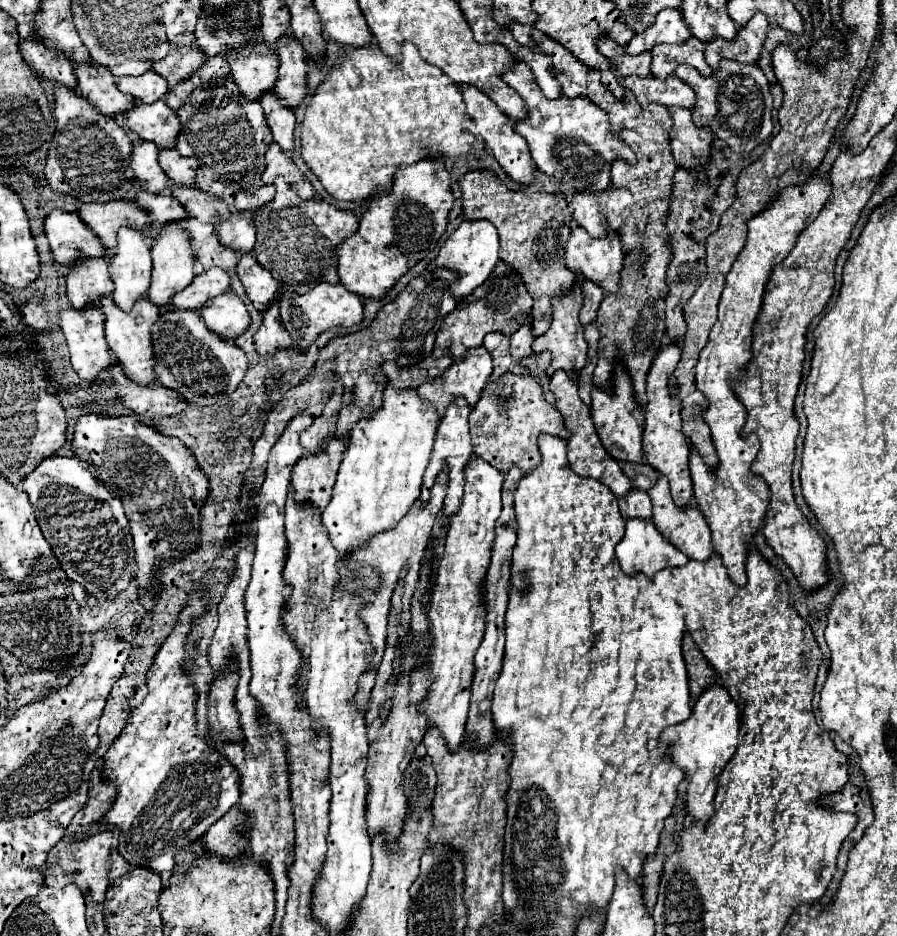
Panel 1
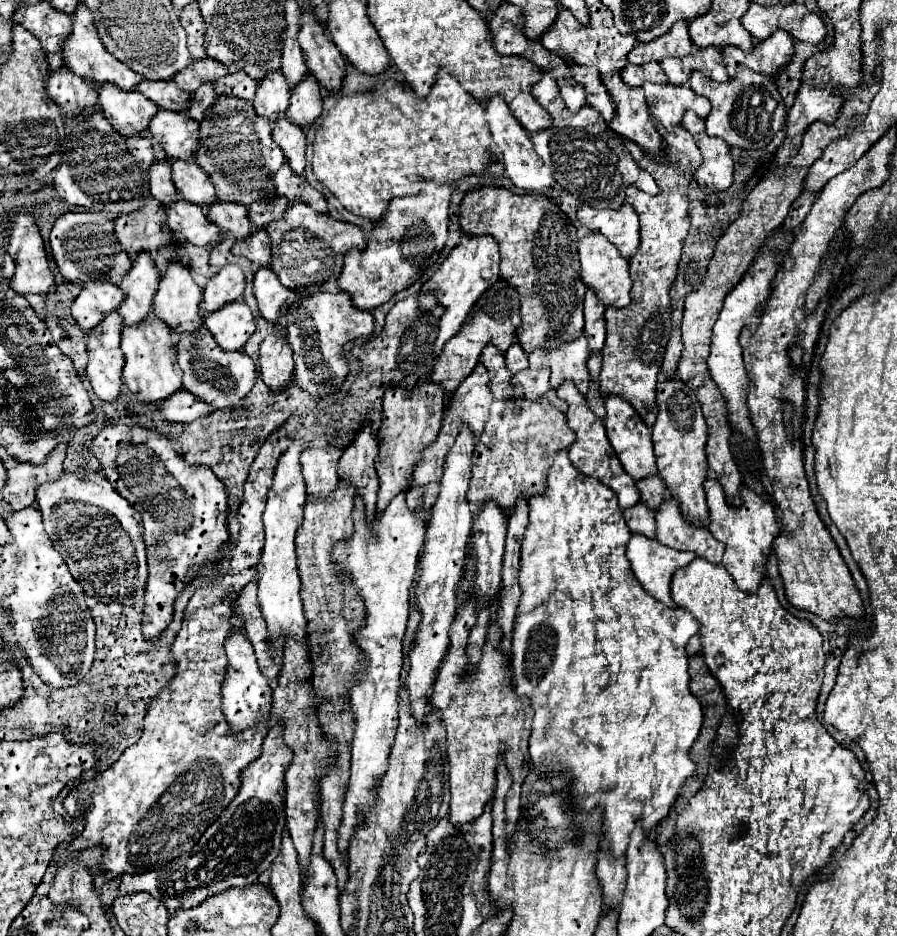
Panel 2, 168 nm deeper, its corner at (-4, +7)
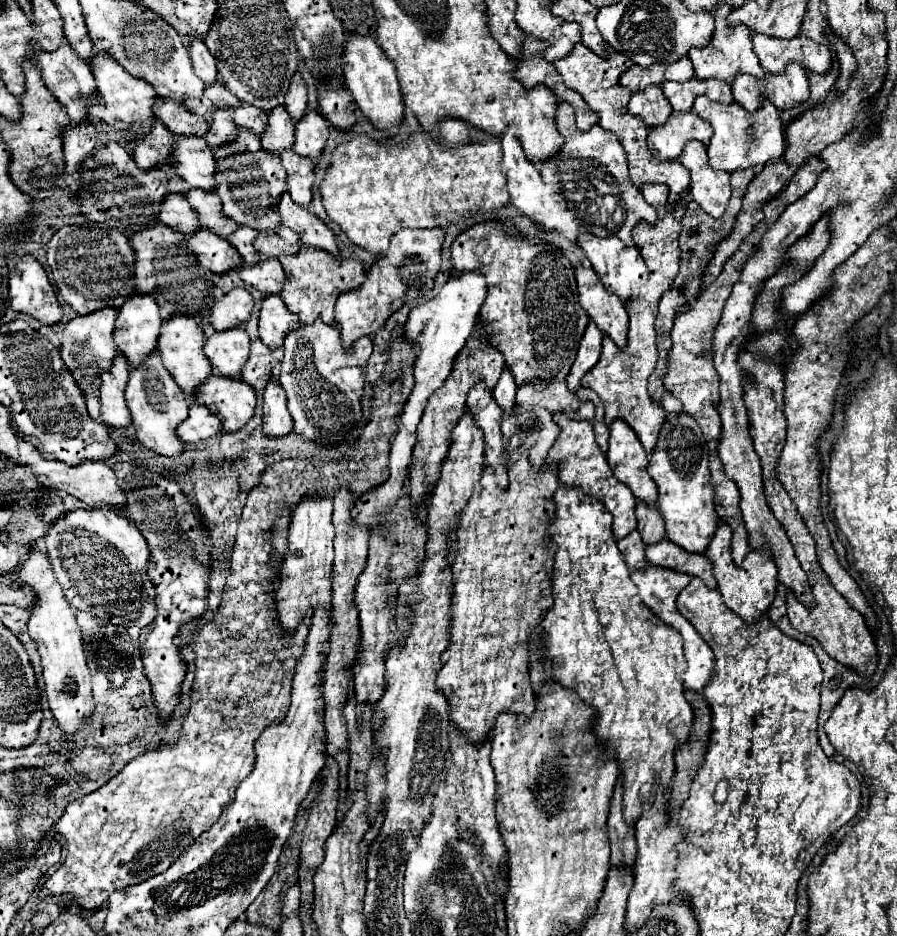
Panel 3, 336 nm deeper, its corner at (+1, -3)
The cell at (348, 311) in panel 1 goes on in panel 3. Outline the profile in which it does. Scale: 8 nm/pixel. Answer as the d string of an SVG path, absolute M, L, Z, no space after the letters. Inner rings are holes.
M325 323L301 325L299 329L291 331L285 337L285 359L281 363L281 387L287 393L287 407L295 421L295 433L301 435L305 441L317 441L325 447L333 447L345 441L347 433L355 429L363 419L361 397L365 387L365 363L371 357L373 343L369 337L359 339L351 349L343 349L341 337L337 327Z

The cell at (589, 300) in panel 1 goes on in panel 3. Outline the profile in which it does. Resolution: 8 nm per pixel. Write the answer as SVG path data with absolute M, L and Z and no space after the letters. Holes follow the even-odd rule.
M589 321L587 325L587 331L583 335L583 341L581 341L581 347L577 351L577 359L571 367L571 373L567 375L567 387L571 393L575 393L581 385L581 377L599 361L599 355L601 355L601 331L597 327L593 327L593 323Z

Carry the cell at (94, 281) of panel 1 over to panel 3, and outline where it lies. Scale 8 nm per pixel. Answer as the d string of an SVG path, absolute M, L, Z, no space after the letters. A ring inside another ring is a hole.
M105 307L95 311L93 315L79 315L67 323L59 351L73 379L97 379L97 375L101 375L113 365L113 359L117 355L117 347L113 343L115 319L117 319L117 311L111 307Z

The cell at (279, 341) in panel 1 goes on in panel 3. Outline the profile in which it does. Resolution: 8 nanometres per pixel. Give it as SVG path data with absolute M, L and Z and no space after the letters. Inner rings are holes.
M267 383L263 395L263 433L267 437L283 437L293 431L293 419L287 411L287 399L281 385Z

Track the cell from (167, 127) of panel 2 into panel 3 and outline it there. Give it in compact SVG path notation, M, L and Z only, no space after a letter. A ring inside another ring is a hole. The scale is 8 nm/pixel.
M175 137L171 169L181 175L191 187L213 191L215 181L215 155L203 137Z

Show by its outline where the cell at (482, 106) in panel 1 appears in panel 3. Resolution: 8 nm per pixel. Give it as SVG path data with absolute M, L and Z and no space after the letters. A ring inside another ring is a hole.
M504 134L499 137L493 137L499 141L499 145L503 147L503 159L501 159L501 165L499 169L503 173L507 173L507 187L509 187L509 195L511 195L511 203L525 215L533 221L533 225L541 227L543 231L551 231L551 233L559 233L561 237L565 237L569 243L577 245L579 243L579 235L581 235L581 229L579 229L579 223L577 219L573 217L573 213L567 209L567 201L563 199L563 195L555 193L553 189L545 187L539 171L535 169L533 163L529 163L529 159L525 157L523 153L523 147L519 143L517 137Z

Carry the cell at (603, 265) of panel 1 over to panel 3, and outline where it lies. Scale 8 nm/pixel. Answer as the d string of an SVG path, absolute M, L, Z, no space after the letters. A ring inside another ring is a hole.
M591 267L575 269L577 289L579 289L579 305L585 309L587 317L617 343L619 349L627 347L627 309L621 305L617 295L605 291L603 283L597 279L597 273Z

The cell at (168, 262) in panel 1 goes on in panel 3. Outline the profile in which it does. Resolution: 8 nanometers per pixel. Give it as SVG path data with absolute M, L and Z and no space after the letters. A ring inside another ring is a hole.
M177 313L169 321L165 321L161 327L159 355L163 359L165 369L173 375L173 379L177 381L177 385L181 387L185 397L189 397L189 399L193 399L197 395L199 387L205 383L205 379L211 375L211 369L213 369L209 359L205 359L203 345L205 345L205 335L203 335L199 323L195 321L195 317L187 317L187 315Z

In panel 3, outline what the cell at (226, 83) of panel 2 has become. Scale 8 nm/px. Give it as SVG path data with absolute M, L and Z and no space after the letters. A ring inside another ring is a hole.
M241 105L241 107L231 107L229 109L233 121L243 127L243 129L249 129L253 131L255 135L263 135L265 129L267 129L267 119L269 115L257 107L251 107L251 105Z

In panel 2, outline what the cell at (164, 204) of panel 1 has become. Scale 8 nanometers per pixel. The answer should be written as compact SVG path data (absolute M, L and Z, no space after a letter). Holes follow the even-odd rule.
M176 201L172 205L164 205L168 227L174 233L184 235L194 245L214 245L220 239L224 239L222 231L206 219L200 205L194 205L190 201Z

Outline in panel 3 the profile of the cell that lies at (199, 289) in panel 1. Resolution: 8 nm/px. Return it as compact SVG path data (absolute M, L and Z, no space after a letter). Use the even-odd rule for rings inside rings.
M231 289L211 307L211 325L217 331L227 331L233 327L241 327L253 311L253 297L245 289Z

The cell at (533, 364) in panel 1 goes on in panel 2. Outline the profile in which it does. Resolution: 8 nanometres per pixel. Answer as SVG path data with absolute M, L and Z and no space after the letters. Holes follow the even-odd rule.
M542 367L542 369L526 369L518 372L512 378L512 383L522 385L524 389L524 397L535 401L537 398L544 396L544 393L551 389L550 369Z

